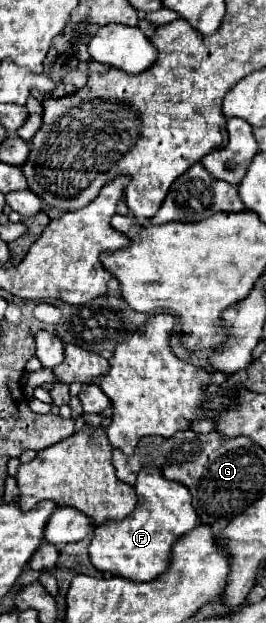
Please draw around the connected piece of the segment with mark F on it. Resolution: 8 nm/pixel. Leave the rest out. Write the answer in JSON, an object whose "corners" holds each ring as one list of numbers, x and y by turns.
{"corners":[[143,467,135,481,137,507,123,521,109,521,93,531,89,557,97,571,129,581,153,581,169,567,173,543,197,525,198,515,191,505,191,493,177,481,165,481,159,469]]}

